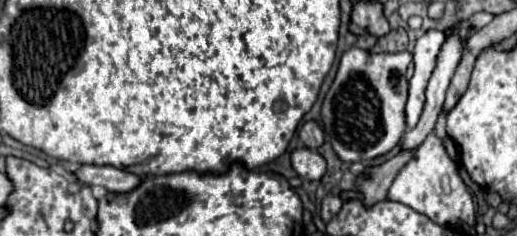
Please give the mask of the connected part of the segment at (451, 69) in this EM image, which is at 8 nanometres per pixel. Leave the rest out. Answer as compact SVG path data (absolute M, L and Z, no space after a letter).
M451 35L445 39L443 49L441 49L439 59L437 59L437 67L429 79L429 85L425 91L427 99L425 99L421 119L419 119L417 127L413 127L405 133L403 149L419 147L425 141L425 137L433 131L435 121L437 121L441 107L443 107L443 101L445 101L445 91L447 91L449 81L459 65L459 59L461 59L461 41L457 35Z

